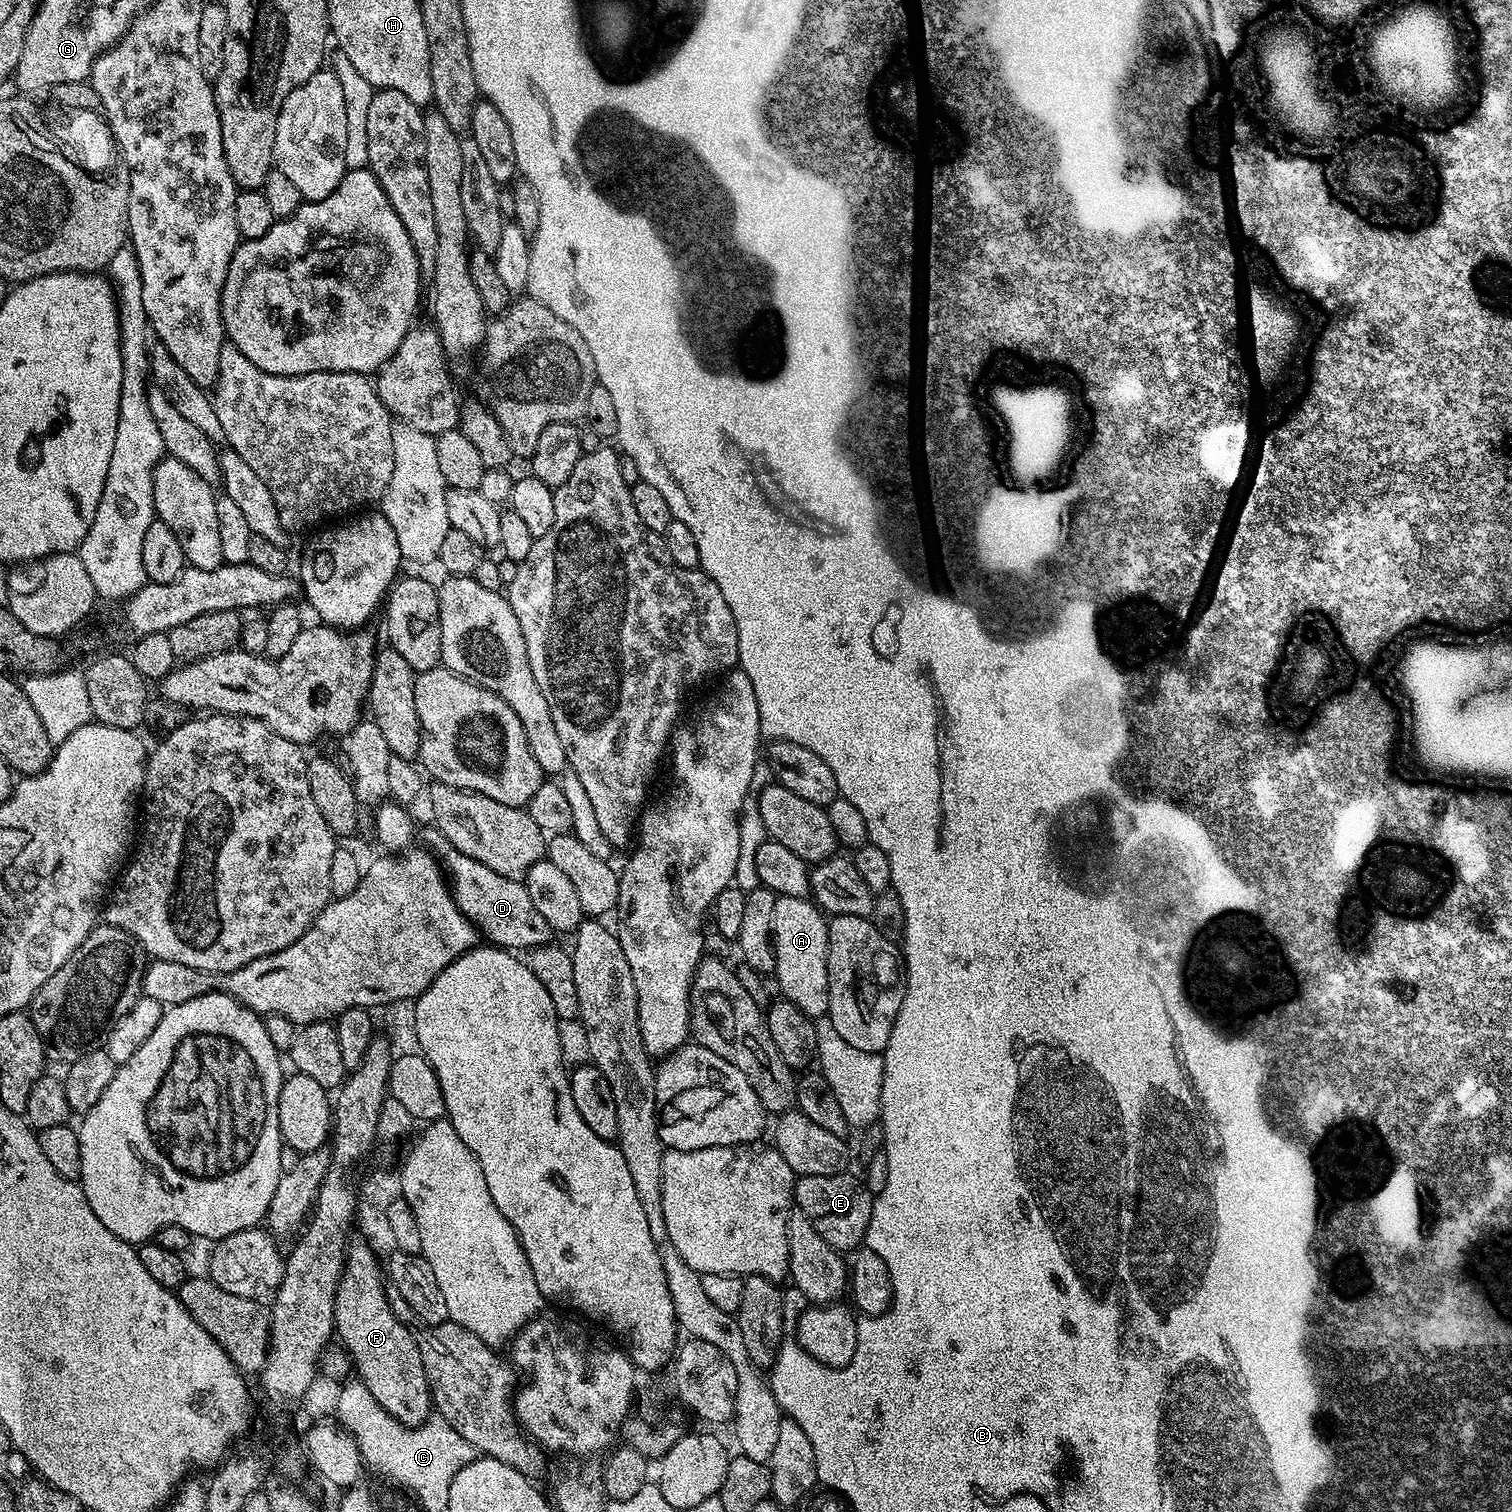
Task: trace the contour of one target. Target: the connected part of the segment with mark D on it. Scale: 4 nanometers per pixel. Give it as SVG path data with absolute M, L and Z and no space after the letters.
M437 839L434 852L442 861L447 875L450 877L452 896L460 908L460 913L475 924L479 935L484 936L485 941L491 942L495 947L505 950L531 950L549 943L554 936L553 930L546 918L538 914L534 907L534 901L530 899L528 888L523 879L515 876L503 876L490 866L482 866L474 858L462 854L452 846L449 840Z

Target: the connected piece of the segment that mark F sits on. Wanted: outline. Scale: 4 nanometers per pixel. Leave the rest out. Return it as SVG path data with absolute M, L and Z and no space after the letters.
M349 1243L348 1253L344 1256L344 1272L340 1275L338 1290L334 1298L334 1322L336 1323L335 1335L338 1340L340 1336L341 1340L339 1343L354 1363L355 1373L366 1386L366 1390L374 1394L378 1406L382 1406L386 1414L390 1414L407 1428L416 1428L419 1424L426 1423L428 1417L433 1415L434 1405L426 1370L422 1366L422 1354L418 1350L418 1342L413 1329L402 1323L390 1306L386 1276L382 1271L381 1261L368 1243Z

